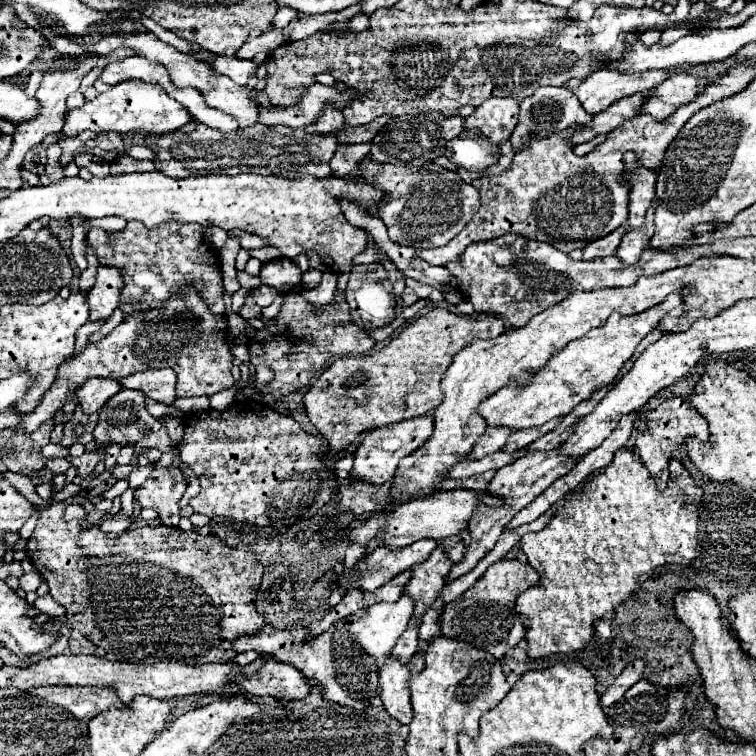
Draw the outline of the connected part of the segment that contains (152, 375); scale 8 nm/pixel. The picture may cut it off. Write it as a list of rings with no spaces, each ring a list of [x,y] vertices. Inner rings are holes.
[[[158,369],[158,371],[140,371],[136,375],[120,379],[120,385],[126,389],[138,389],[146,397],[170,405],[176,399],[176,373],[172,369]]]

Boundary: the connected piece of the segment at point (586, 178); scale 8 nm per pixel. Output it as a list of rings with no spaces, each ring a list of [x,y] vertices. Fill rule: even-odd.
[[[738,65],[728,75],[708,85],[698,95],[696,103],[686,103],[684,107],[680,107],[680,111],[676,111],[672,119],[658,123],[650,115],[642,113],[636,119],[610,131],[602,145],[594,147],[590,153],[582,157],[572,153],[572,145],[568,141],[574,135],[574,131],[580,131],[582,125],[572,125],[560,133],[552,133],[546,137],[532,135],[530,143],[516,151],[512,167],[508,167],[500,175],[490,175],[472,181],[472,185],[482,195],[482,205],[478,213],[472,217],[472,221],[448,245],[436,249],[422,249],[418,257],[430,265],[446,265],[448,261],[456,261],[458,255],[470,243],[490,241],[506,233],[518,233],[528,239],[550,243],[552,247],[564,253],[584,249],[588,243],[592,243],[592,239],[608,235],[608,231],[614,231],[628,219],[630,183],[626,179],[624,153],[636,153],[640,165],[648,167],[650,171],[658,171],[664,159],[664,151],[696,111],[724,97],[736,95],[752,79],[754,77],[750,67]]]

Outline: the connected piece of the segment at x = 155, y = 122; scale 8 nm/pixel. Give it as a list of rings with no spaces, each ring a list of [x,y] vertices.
[[[128,79],[118,85],[112,85],[106,93],[100,93],[96,99],[86,101],[80,109],[74,109],[66,113],[62,135],[74,137],[82,131],[94,131],[94,133],[106,133],[106,131],[146,131],[146,133],[168,133],[192,119],[184,107],[176,99],[172,99],[164,87],[144,83],[140,79]]]

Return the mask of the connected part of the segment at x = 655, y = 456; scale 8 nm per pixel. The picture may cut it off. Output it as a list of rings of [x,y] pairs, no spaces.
[[[682,397],[668,399],[664,403],[660,403],[656,409],[644,411],[640,415],[638,427],[636,427],[636,449],[638,449],[638,455],[644,463],[644,467],[650,471],[650,475],[656,481],[656,485],[660,487],[660,491],[666,489],[668,463],[672,459],[672,453],[676,449],[680,449],[680,445],[684,445],[684,441],[688,437],[698,437],[700,441],[705,442],[709,435],[706,419],[696,409],[692,409],[692,405],[688,401],[684,401]]]

